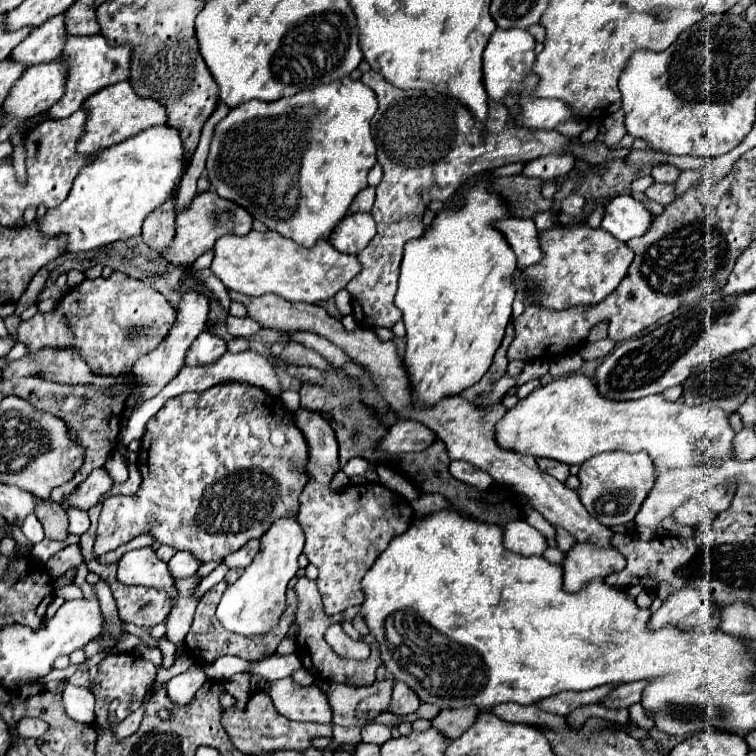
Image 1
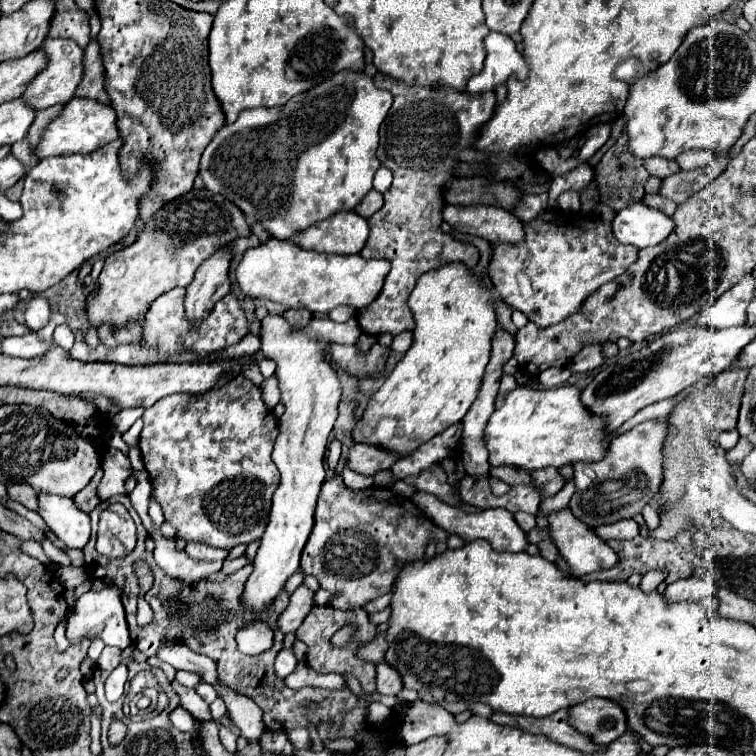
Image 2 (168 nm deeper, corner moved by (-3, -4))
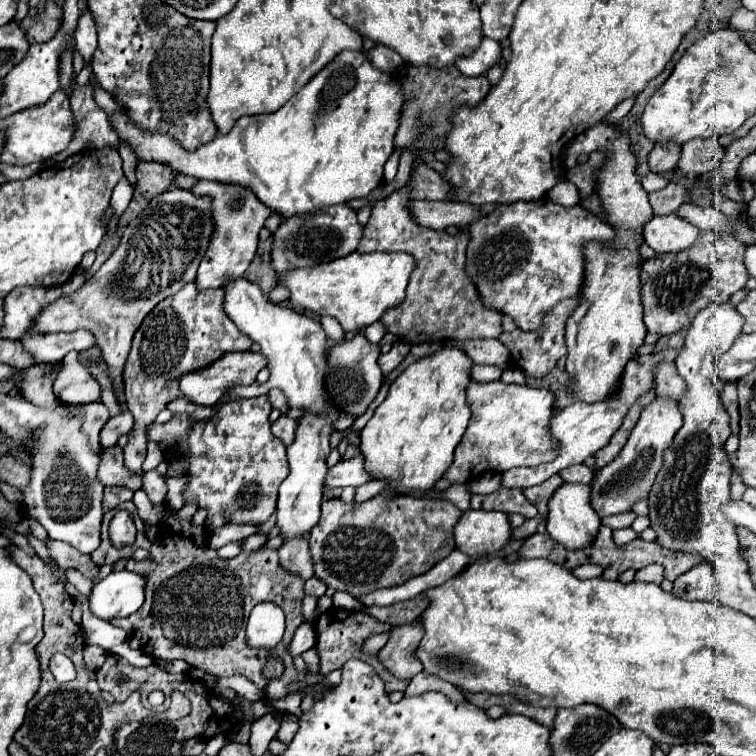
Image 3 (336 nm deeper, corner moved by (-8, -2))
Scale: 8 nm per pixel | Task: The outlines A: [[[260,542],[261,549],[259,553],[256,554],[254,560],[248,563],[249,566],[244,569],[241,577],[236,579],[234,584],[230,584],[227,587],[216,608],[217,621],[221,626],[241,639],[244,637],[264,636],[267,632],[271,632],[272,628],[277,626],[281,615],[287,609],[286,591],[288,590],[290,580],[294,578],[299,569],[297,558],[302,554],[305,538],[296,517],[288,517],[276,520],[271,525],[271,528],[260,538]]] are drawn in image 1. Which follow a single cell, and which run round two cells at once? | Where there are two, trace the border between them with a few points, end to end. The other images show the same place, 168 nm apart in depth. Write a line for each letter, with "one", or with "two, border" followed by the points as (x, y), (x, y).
A: one

